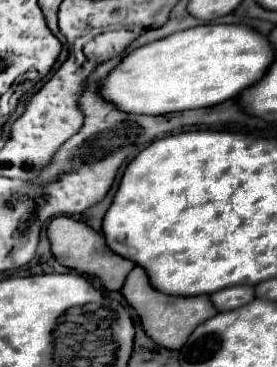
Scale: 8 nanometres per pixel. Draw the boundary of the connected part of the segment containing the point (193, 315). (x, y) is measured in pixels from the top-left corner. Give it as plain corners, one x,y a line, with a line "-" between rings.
136,266
136,268
128,274
128,278
126,278
126,282
124,282
120,294
122,294
122,296
126,298
126,302
136,310
136,314
138,314
138,318
140,318
140,322
142,322
142,328
144,328
144,332
148,334
148,338
152,338
156,344
160,344
160,346
164,346
164,348
168,348
168,350
178,350
178,348
188,340
188,336
194,332
194,328
196,328
198,324
202,324
202,322
208,320
210,316
218,314
208,296
182,298
182,296
166,296
166,294
162,294
162,292
156,292
156,290
150,286
148,276
146,276
146,272
144,272
140,266

